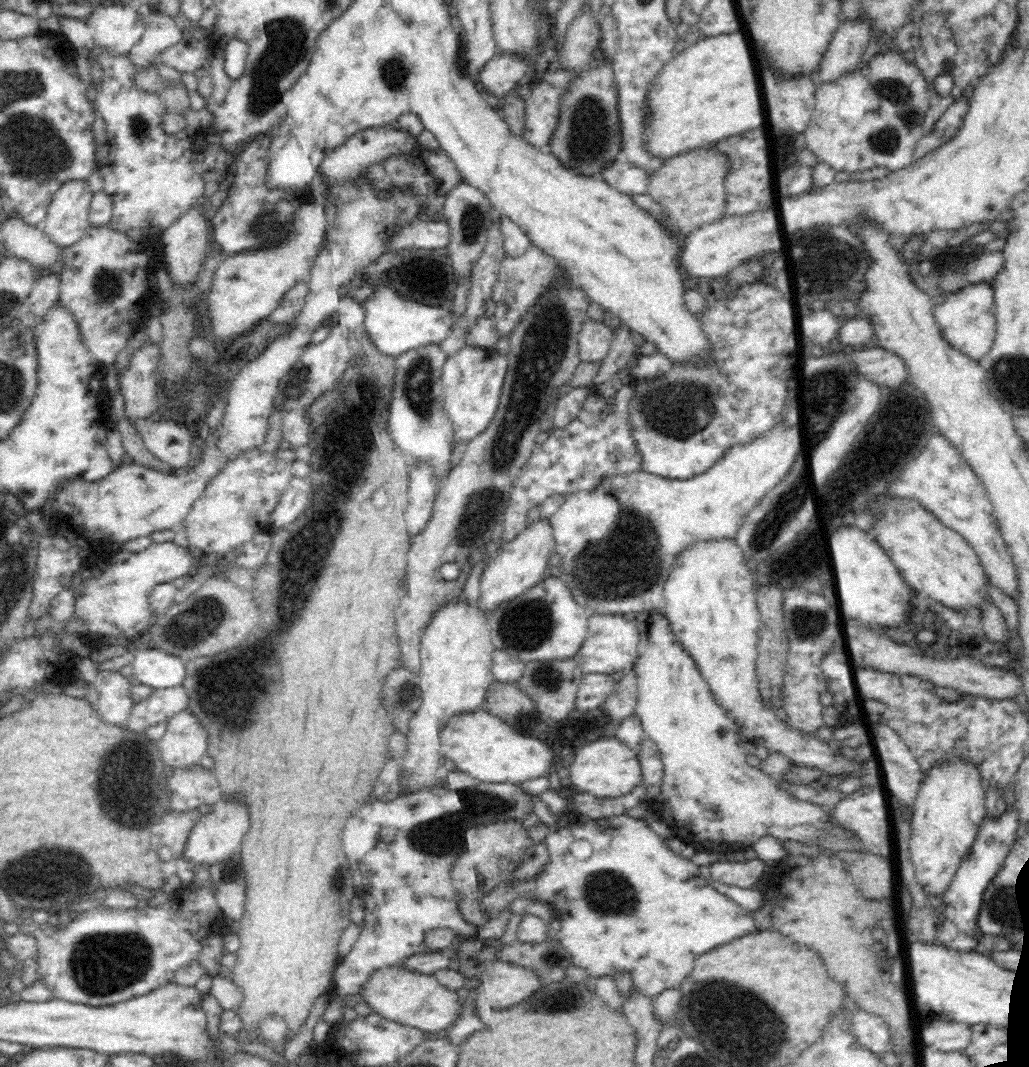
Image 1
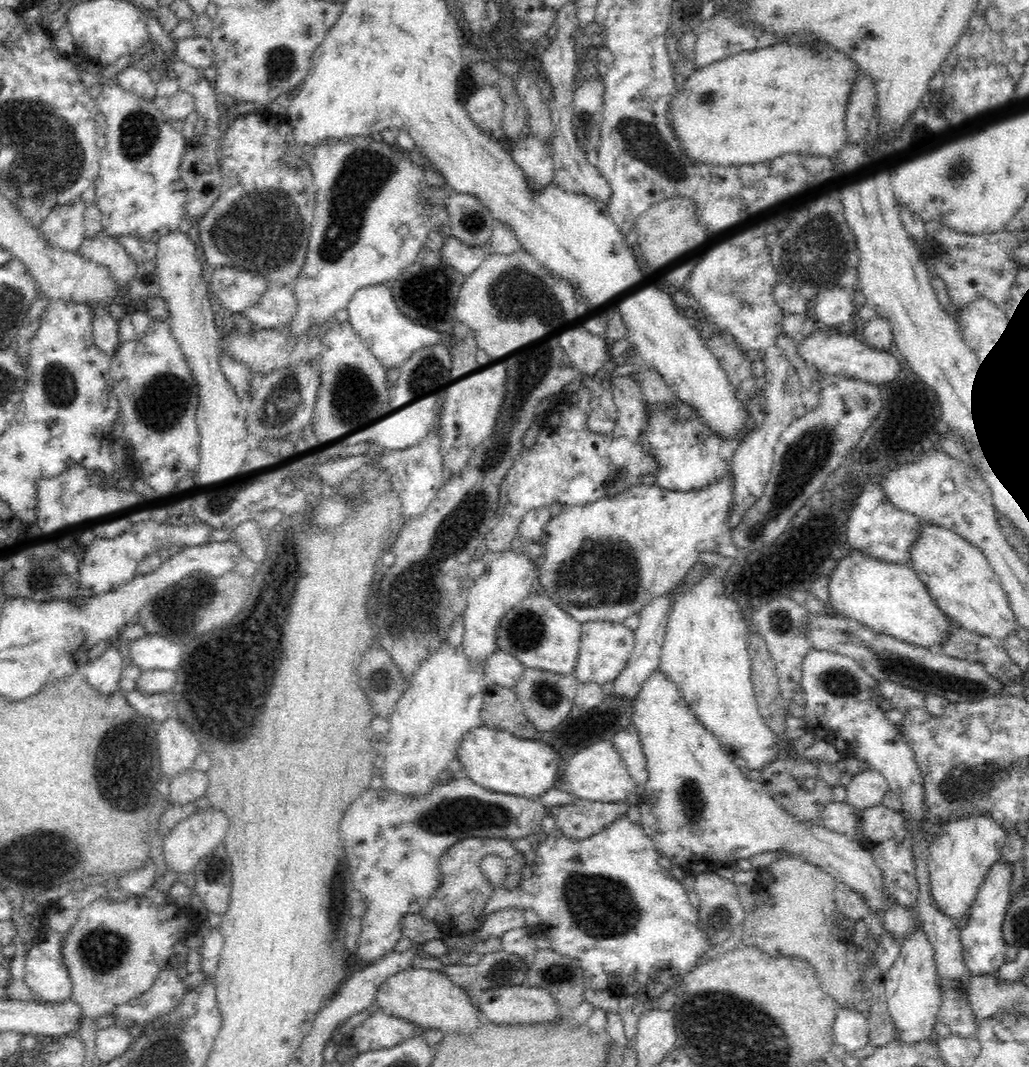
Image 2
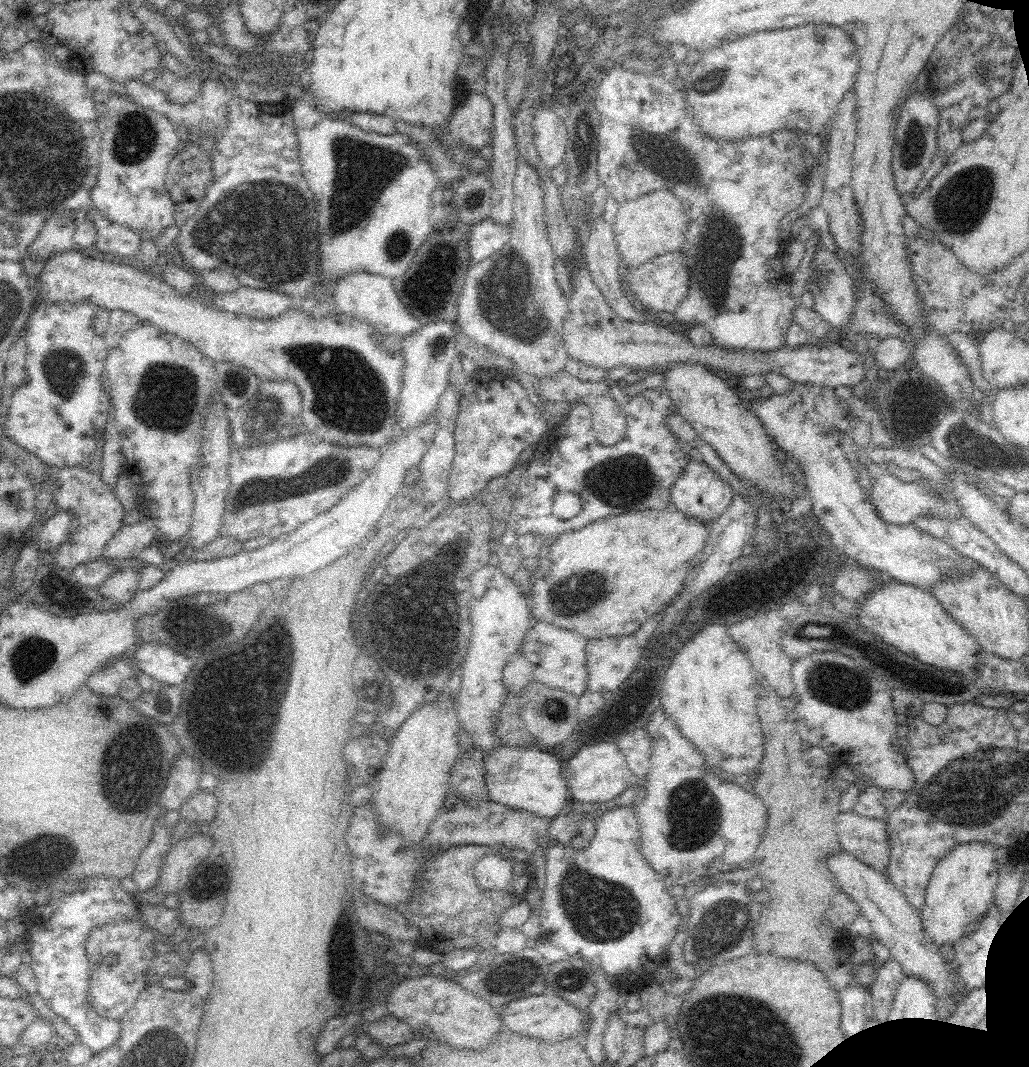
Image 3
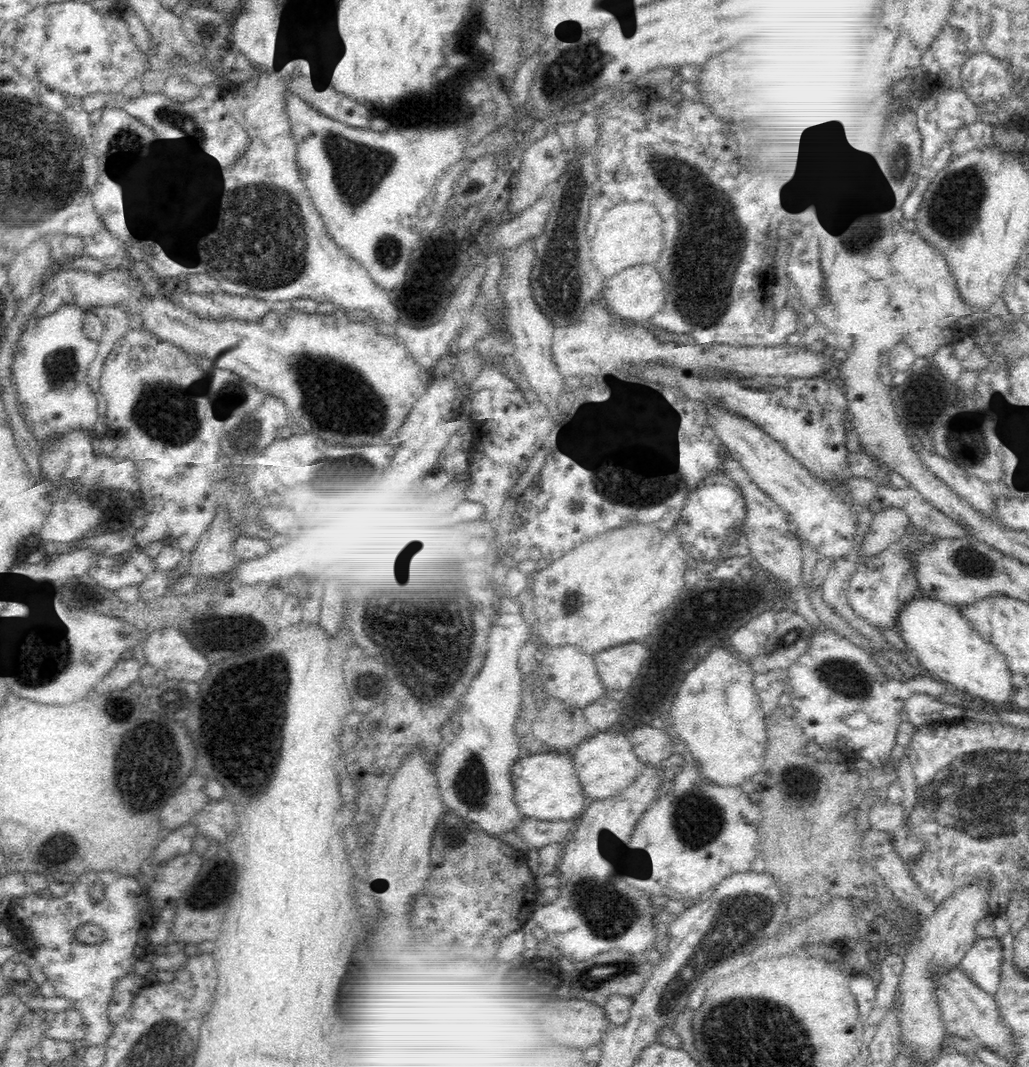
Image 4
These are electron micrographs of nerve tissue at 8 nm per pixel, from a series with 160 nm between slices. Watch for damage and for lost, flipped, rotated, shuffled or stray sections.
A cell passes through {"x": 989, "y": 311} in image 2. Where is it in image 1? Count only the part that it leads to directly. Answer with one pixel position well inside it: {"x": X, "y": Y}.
{"x": 967, "y": 320}

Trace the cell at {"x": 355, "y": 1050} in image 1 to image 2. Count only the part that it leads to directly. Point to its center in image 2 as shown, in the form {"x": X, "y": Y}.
{"x": 380, "y": 1032}

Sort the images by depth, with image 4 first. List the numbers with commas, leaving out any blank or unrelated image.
4, 3, 2, 1

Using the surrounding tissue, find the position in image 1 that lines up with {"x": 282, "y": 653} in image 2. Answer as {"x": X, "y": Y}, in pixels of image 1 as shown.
{"x": 292, "y": 674}

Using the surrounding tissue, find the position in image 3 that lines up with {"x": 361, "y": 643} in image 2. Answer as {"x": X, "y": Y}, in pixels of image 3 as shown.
{"x": 366, "y": 656}

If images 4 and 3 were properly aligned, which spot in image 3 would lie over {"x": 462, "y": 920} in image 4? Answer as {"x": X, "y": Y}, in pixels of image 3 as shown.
{"x": 454, "y": 922}

